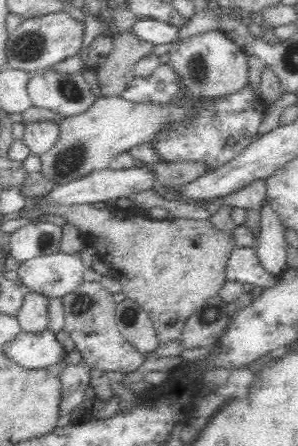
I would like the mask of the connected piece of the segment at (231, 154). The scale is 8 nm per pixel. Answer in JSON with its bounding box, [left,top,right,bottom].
[152,85,264,172]

